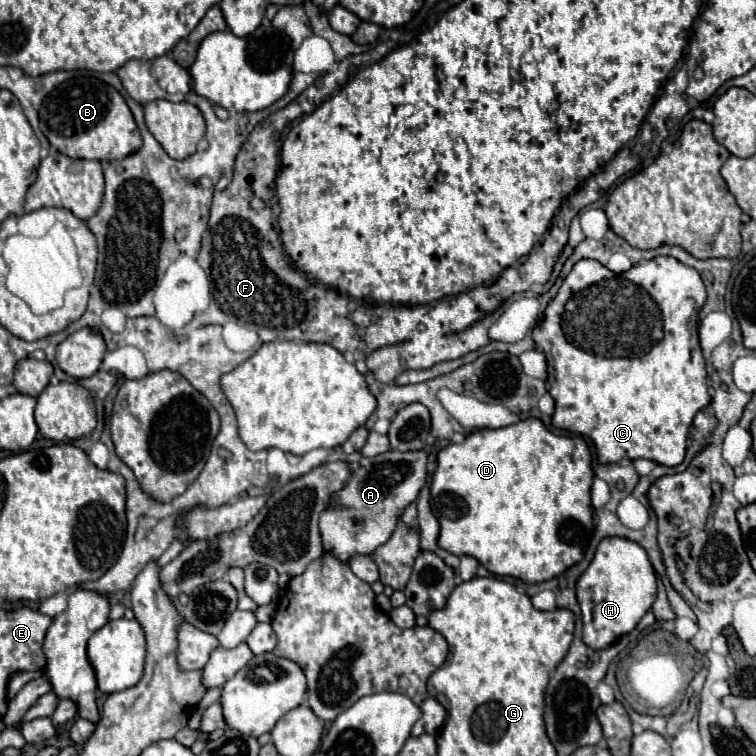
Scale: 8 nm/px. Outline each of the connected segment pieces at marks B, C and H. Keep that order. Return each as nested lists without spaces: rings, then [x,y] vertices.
[[[86,75],[60,83],[44,99],[40,109],[40,127],[52,147],[74,159],[114,161],[124,159],[142,147],[140,131],[124,97],[112,85]]]
[[[654,257],[646,263],[634,265],[630,271],[620,273],[620,275],[608,275],[604,279],[594,281],[594,259],[582,259],[578,261],[568,277],[564,279],[562,287],[558,289],[556,297],[548,303],[544,311],[544,321],[532,331],[532,339],[536,341],[536,349],[540,349],[546,355],[548,361],[548,393],[556,401],[556,411],[552,415],[552,425],[570,433],[580,433],[586,435],[594,441],[598,461],[600,463],[618,463],[624,457],[634,461],[634,459],[652,459],[660,465],[680,465],[684,461],[686,453],[686,443],[688,443],[688,429],[694,419],[694,415],[708,407],[710,395],[708,395],[708,373],[706,373],[706,359],[700,349],[698,341],[698,313],[706,301],[706,287],[698,275],[696,269],[680,263],[674,257]]]
[[[602,539],[590,567],[576,583],[582,609],[582,639],[592,649],[610,647],[616,639],[632,633],[656,599],[656,573],[646,551],[628,539]]]

